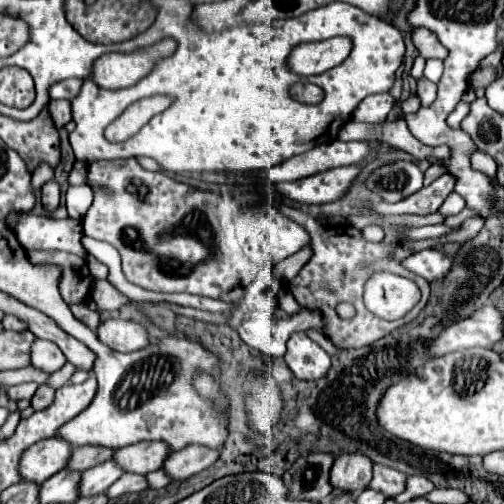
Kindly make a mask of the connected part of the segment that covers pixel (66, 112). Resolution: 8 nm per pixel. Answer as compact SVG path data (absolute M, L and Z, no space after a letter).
M50 100L48 112L50 112L50 118L54 120L56 128L62 128L64 124L68 124L72 120L72 108L70 108L68 100Z

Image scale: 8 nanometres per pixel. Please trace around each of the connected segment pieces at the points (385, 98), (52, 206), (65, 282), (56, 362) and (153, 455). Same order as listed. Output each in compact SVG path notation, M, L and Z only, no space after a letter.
M388 92L372 94L356 106L356 110L352 112L352 120L364 124L382 124L390 114L392 106L394 106L394 98Z
M50 180L42 186L42 206L44 210L54 212L58 208L58 202L60 202L60 188L54 180Z
M28 252L30 260L50 260L62 268L60 294L66 304L86 304L94 284L84 258L70 252Z
M42 338L34 340L34 344L30 348L30 366L32 368L52 374L52 372L60 370L64 364L66 364L66 356L54 342L42 340Z
M138 442L138 444L116 450L112 460L124 472L134 472L134 474L146 476L148 472L162 468L162 462L166 460L168 454L170 454L170 450L162 442Z

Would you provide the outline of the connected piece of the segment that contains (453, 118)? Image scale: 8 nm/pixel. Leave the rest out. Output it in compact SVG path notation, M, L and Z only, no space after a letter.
M458 104L456 110L448 116L448 126L458 128L458 124L468 116L468 112L470 112L470 104Z

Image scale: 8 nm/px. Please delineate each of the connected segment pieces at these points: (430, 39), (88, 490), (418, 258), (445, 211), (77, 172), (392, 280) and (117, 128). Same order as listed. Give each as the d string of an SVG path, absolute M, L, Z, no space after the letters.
M426 28L412 30L412 44L416 46L416 50L424 58L440 58L440 60L444 60L448 56L446 48L442 44L438 44L438 38Z
M104 462L104 464L98 464L90 470L86 470L82 474L82 484L78 484L78 494L80 498L82 496L98 496L102 494L112 482L116 482L124 472L112 462Z
M422 250L402 260L402 266L428 282L442 280L450 272L454 258L442 250Z
M452 192L452 194L444 200L444 204L438 208L438 214L442 214L442 216L454 216L454 214L458 214L464 206L466 206L464 200L462 200L456 192Z
M76 162L72 172L68 174L68 184L70 186L82 186L82 184L88 184L88 174L86 174L86 164L82 162Z
M378 272L366 282L363 300L368 310L376 316L396 320L418 304L420 290L412 280L390 272Z
M150 96L130 104L106 130L104 136L110 142L124 142L134 136L152 116L164 112L172 104L168 96Z

